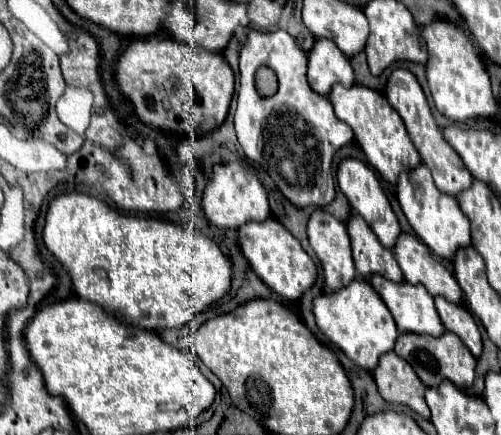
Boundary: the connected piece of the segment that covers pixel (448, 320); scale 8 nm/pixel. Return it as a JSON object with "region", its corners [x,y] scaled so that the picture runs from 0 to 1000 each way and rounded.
{"region":[[[880,678],[868,683],[868,706],[872,706],[872,720],[876,720],[888,756],[916,770],[920,784],[940,802],[940,811],[948,821],[956,821],[960,816],[960,770],[956,770],[956,756],[944,738],[940,720],[924,701],[900,697]]]}

